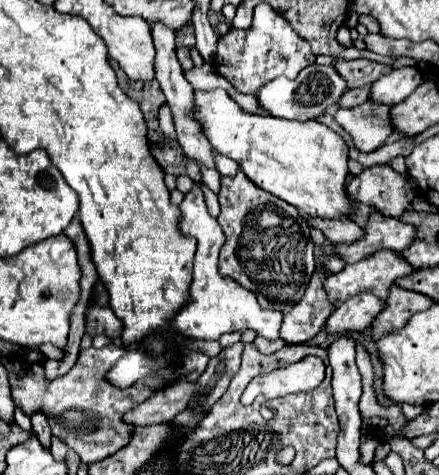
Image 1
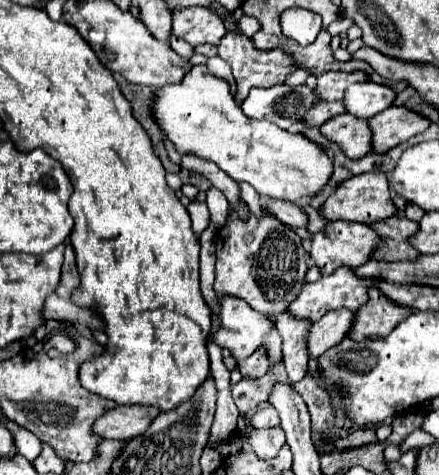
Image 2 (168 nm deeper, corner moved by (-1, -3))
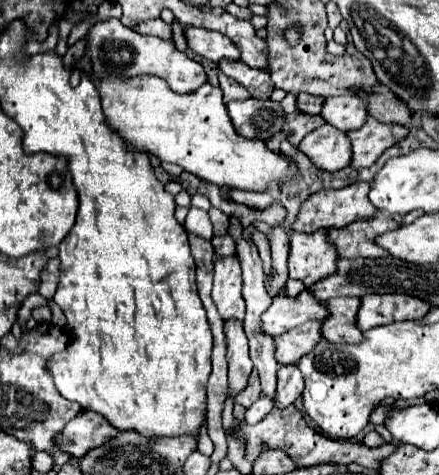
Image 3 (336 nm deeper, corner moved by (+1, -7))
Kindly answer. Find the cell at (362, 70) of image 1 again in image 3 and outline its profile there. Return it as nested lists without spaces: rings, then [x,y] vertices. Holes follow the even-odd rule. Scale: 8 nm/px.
[[[299,93],[297,95],[297,103],[299,103],[299,111],[303,113],[321,113],[325,97],[317,97],[317,95],[307,95],[307,93]]]

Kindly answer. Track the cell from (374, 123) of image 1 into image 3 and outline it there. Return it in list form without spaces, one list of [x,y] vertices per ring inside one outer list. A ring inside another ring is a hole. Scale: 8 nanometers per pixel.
[[[323,125],[311,131],[301,143],[299,149],[313,159],[317,167],[325,171],[339,171],[351,163],[351,139],[345,131],[335,129],[333,125]]]

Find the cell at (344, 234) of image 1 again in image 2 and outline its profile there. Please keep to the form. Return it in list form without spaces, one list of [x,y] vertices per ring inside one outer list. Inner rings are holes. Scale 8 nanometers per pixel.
[[[263,199],[261,207],[277,217],[281,223],[295,225],[295,227],[305,227],[307,225],[307,215],[299,205],[293,205],[289,201],[279,201],[279,199]]]

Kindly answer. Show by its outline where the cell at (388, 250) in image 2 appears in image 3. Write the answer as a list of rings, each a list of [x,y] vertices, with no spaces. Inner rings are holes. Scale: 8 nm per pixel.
[[[377,213],[369,221],[355,221],[347,227],[341,229],[331,229],[329,239],[337,245],[339,255],[345,259],[355,259],[355,257],[369,257],[369,259],[379,259],[379,257],[391,257],[389,251],[379,247],[375,239],[381,233],[395,231],[399,229],[401,223],[391,219],[385,213]]]

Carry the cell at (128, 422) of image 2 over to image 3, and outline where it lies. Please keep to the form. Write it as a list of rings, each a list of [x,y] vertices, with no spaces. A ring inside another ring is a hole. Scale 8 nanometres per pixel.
[[[85,411],[85,415],[79,415],[67,423],[63,435],[59,435],[59,447],[63,447],[63,451],[71,453],[73,457],[83,457],[87,451],[101,447],[119,433],[121,431],[117,427],[111,427],[103,415]]]

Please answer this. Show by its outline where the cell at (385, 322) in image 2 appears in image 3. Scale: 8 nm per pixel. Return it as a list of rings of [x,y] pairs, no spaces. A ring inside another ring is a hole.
[[[335,297],[327,301],[331,319],[323,321],[323,337],[329,343],[361,343],[363,331],[357,325],[359,297]]]

